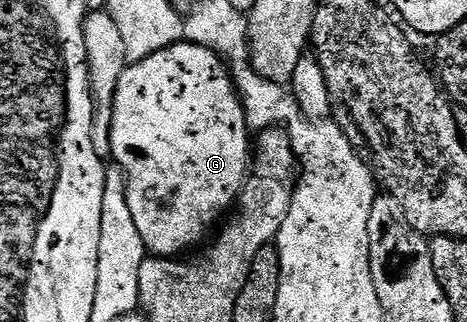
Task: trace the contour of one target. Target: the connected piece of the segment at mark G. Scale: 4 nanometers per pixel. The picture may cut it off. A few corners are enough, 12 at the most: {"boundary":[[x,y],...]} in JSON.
{"boundary":[[186,41],[117,81],[110,158],[144,248],[179,257],[236,206],[249,128]]}

